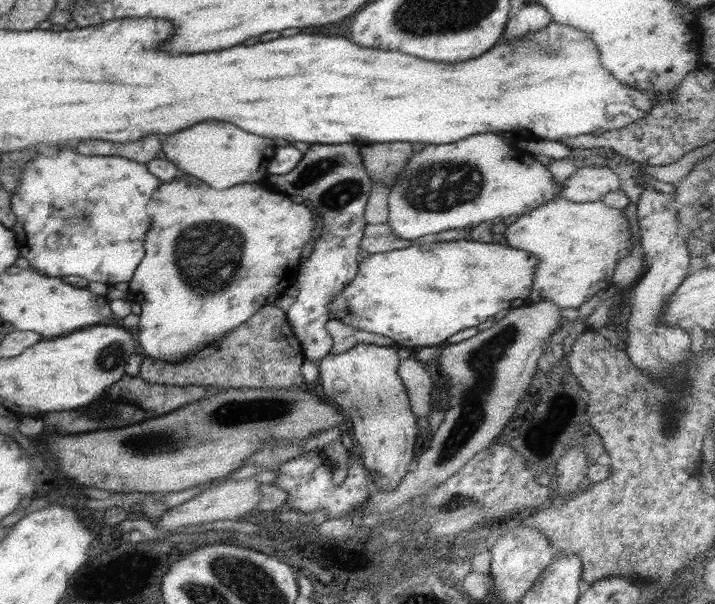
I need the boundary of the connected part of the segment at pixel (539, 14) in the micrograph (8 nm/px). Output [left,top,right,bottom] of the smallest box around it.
[498,1,552,43]

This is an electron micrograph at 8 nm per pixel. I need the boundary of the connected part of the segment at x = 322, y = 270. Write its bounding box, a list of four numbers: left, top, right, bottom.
[268,143,373,361]

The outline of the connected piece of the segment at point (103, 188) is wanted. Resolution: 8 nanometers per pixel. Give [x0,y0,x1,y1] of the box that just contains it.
[11,148,160,285]

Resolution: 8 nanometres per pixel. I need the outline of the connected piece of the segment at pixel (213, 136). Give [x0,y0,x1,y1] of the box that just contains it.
[162,120,276,188]

